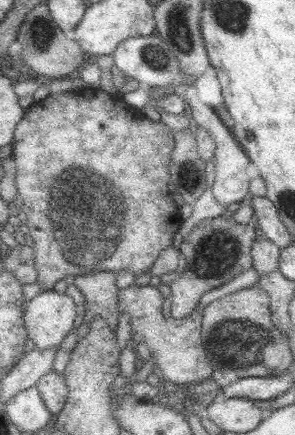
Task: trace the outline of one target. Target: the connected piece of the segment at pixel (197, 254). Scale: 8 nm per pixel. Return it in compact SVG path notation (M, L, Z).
M207 218L198 222L190 233L184 236L179 247L187 264L183 273L167 273L160 276L162 284L171 289L170 313L173 319L182 320L199 303L199 299L207 291L228 283L244 271L252 267L252 249L257 231L252 223L241 224L233 218Z

